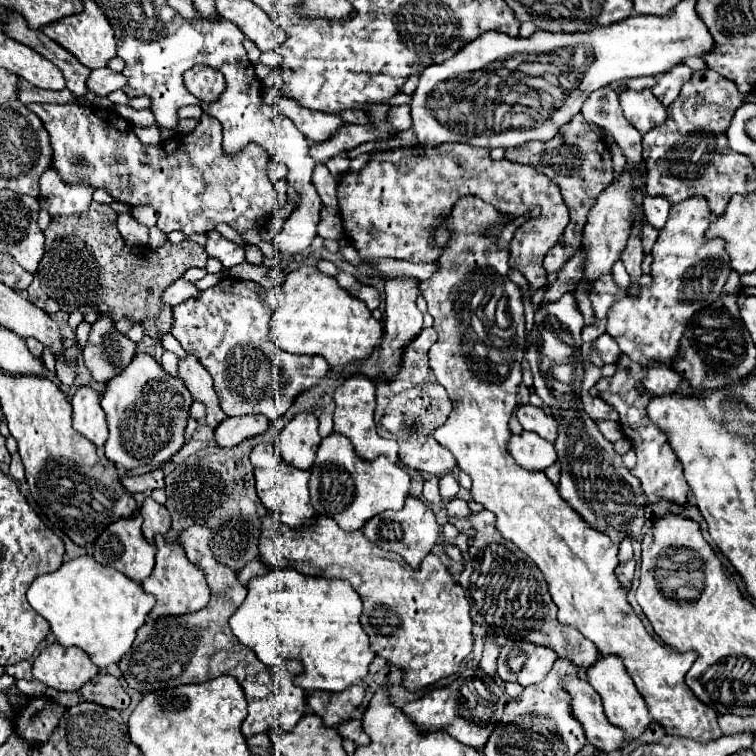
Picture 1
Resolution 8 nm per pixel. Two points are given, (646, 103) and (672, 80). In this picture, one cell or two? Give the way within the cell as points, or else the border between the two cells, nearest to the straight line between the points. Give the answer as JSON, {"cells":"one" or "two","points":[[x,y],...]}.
{"cells":"two","points":[[651,89],[653,95],[657,97],[658,102],[661,102],[665,107],[669,108]]}

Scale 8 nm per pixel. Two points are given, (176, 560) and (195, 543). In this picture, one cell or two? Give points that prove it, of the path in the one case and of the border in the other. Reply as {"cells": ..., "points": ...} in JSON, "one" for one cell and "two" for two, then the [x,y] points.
{"cells":"two","points":[[206,606],[210,601],[211,592],[206,584],[205,574],[194,563],[189,561],[177,537]]}

